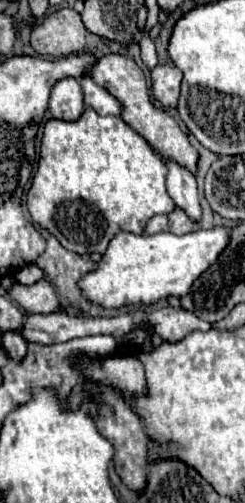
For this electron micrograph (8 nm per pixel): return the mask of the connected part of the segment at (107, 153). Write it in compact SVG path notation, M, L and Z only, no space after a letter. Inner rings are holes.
M86 107L78 121L50 119L44 125L42 151L38 171L34 175L32 187L28 191L28 211L34 221L38 221L46 231L50 231L64 249L78 255L104 253L108 243L118 231L128 231L142 235L146 223L154 215L172 213L176 209L174 201L166 191L168 167L160 155L148 145L144 137L132 131L120 117L98 115L94 109Z

